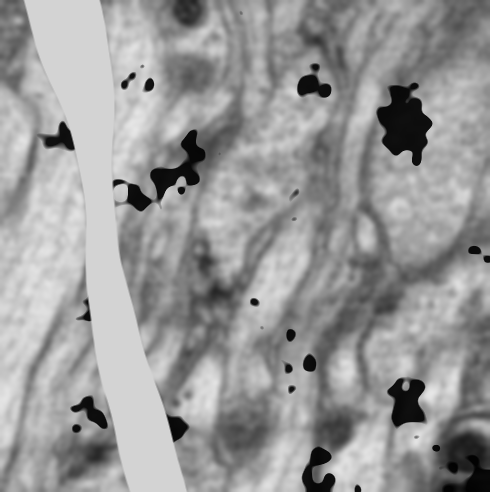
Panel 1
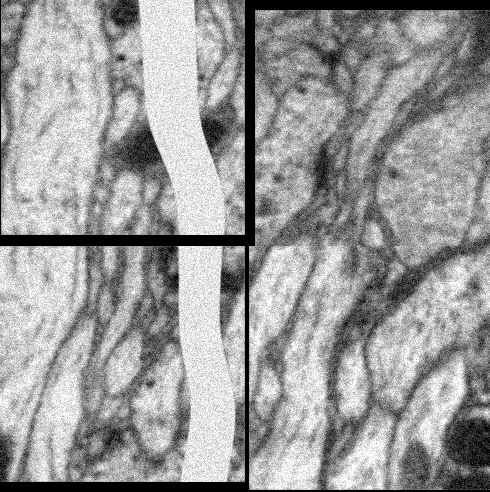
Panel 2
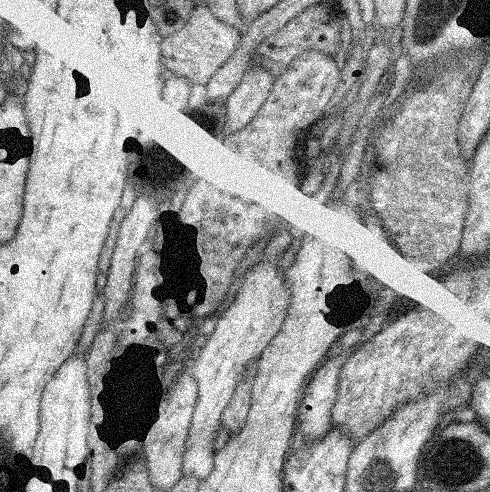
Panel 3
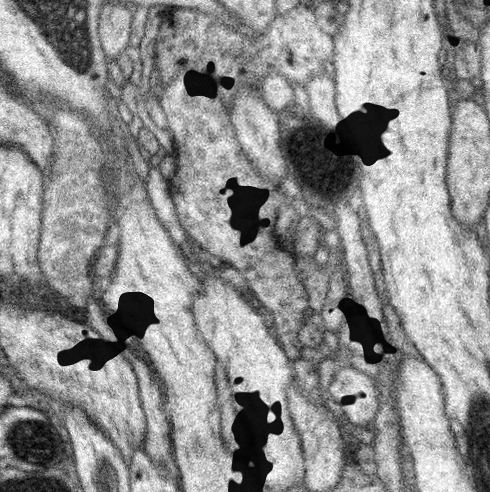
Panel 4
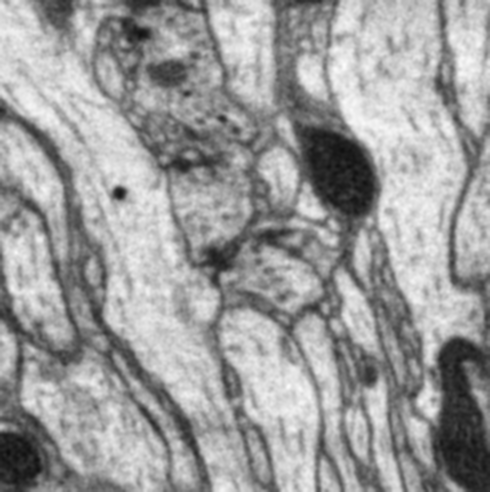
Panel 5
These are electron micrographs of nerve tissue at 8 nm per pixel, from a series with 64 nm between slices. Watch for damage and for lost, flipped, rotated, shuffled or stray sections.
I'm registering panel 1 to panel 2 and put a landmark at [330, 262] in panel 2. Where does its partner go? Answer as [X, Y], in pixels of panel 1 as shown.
[325, 271]

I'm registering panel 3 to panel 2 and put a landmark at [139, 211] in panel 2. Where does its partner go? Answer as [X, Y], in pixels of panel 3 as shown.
[153, 228]

